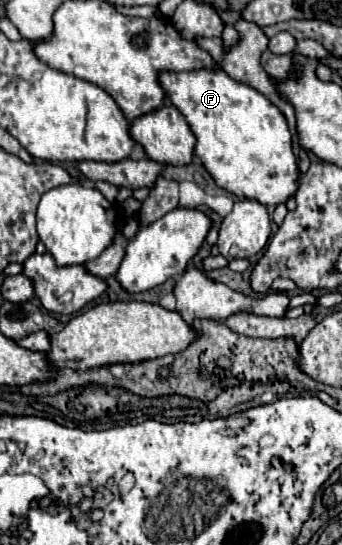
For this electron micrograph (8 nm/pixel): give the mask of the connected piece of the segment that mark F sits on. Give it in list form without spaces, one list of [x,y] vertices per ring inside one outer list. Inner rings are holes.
[[[194,70],[194,72],[162,72],[160,84],[168,98],[188,120],[198,142],[194,154],[202,158],[204,168],[212,174],[216,184],[238,198],[254,198],[266,206],[278,206],[294,196],[300,188],[300,168],[292,152],[292,134],[288,130],[288,120],[284,114],[258,90],[248,84],[232,80],[226,72],[214,70]]]

